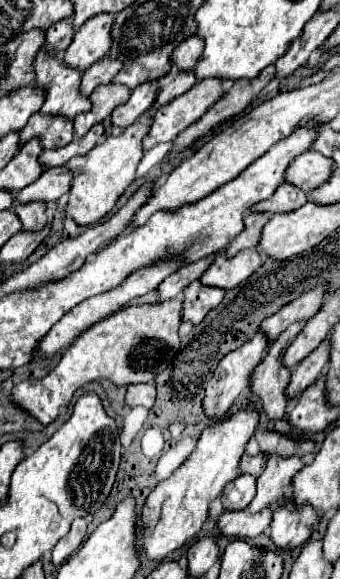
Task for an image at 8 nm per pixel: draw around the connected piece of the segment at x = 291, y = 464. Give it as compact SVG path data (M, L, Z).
M269 457L267 459L267 467L263 471L263 475L257 481L257 495L255 499L249 503L249 513L259 513L261 509L267 509L275 503L281 503L281 499L285 499L285 491L283 485L291 483L293 475L303 469L305 461L301 457Z

